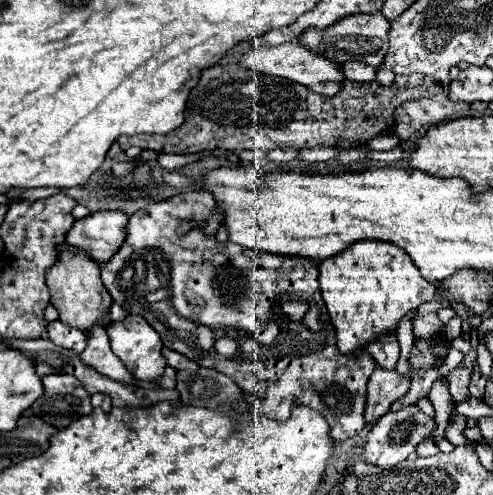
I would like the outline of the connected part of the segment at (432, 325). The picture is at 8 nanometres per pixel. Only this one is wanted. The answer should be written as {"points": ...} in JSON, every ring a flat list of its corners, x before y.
{"points":[[425,314,425,316,413,318,413,334,415,336,431,336,441,330,443,330,443,324,437,318,437,314]]}

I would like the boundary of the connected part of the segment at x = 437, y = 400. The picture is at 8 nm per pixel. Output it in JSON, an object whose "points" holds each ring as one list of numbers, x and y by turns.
{"points":[[443,378,435,380,435,384,429,390,429,400,435,409,435,420,438,424,448,424,451,416,451,394]]}

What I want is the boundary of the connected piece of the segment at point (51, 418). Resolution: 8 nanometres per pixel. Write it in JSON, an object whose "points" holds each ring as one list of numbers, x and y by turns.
{"points":[[51,374,45,376,45,394,33,402,31,410,47,424,63,430,81,416,91,414,93,406,89,392,75,376]]}

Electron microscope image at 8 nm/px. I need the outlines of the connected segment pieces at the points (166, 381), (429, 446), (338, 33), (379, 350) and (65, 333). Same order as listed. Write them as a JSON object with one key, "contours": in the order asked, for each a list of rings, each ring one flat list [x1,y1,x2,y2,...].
{"contours":[[[167,366,165,372,161,374,161,378,155,380,155,384,157,384,159,388,163,388,163,390,165,390,165,388,173,388,173,386,175,386,175,370,173,370,171,366]],[[425,438,419,446,417,446,417,456,437,456,441,450,437,446,437,442,433,438]],[[375,12,375,14,353,14,347,18,337,20,335,24,317,30,317,28,307,28,299,36,299,44,303,44,307,50,311,50,317,56,325,56,333,62,349,62,349,60,359,60,369,66,379,66,381,60,385,58,385,48,387,48,387,32,389,24,385,24,385,18]],[[379,334,369,344,365,344,365,350,377,360,377,366,381,368,395,368,399,360,399,342,395,334]],[[61,320,49,322,47,334,57,346,63,346,63,348,83,352,85,346,87,346,87,334,83,330,79,330,79,328,75,328,75,326,69,326,69,324,61,322]]]}

